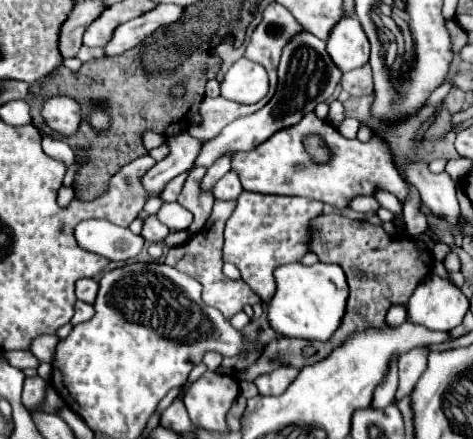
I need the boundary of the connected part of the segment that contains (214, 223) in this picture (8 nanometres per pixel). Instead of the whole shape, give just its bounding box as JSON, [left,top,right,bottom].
[165,201,261,319]

